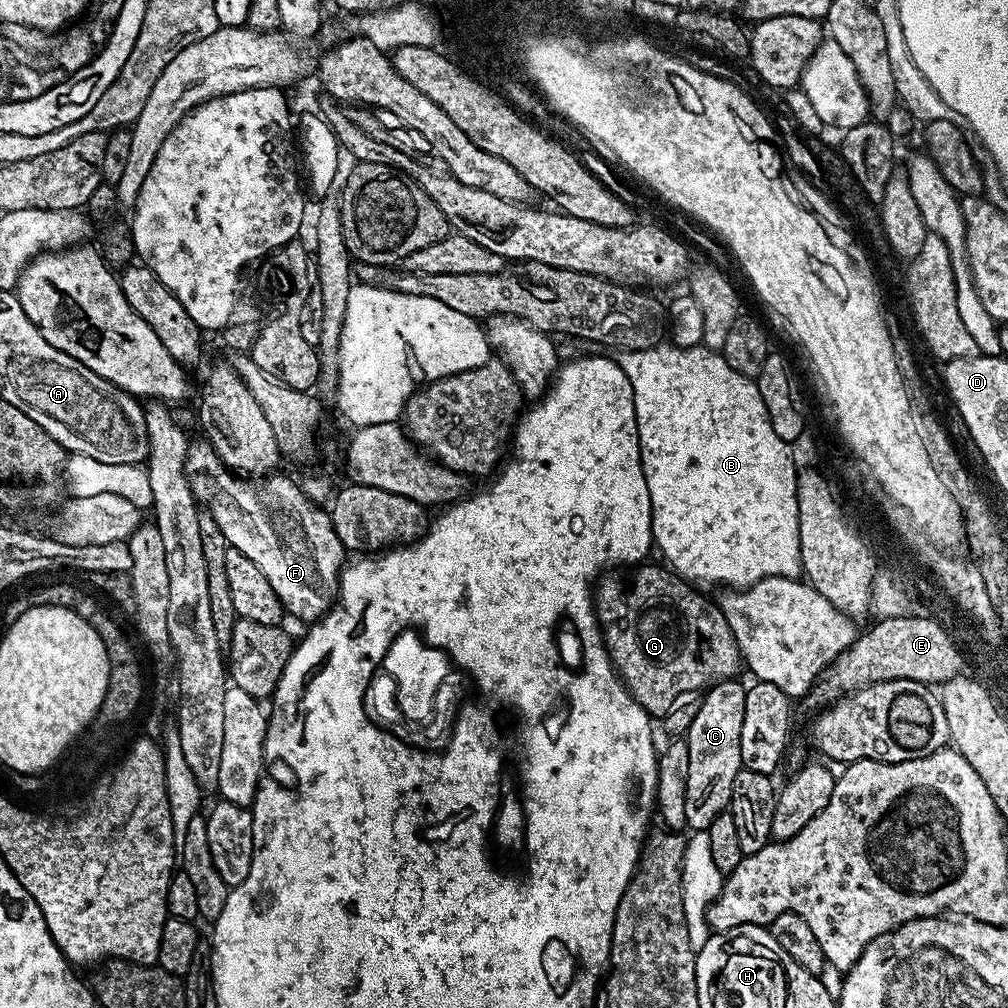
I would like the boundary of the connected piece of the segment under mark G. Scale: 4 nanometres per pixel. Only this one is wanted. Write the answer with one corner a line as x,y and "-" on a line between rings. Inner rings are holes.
644,562
635,569
636,572
632,576
632,581
628,584
628,589
624,589
616,580
601,579
594,588
594,607
596,610
596,620
600,623
600,632
604,636
604,648
608,652
608,656
612,659
612,667
615,668
617,676
624,681
625,688
635,700
647,710
649,716
653,718
663,718
672,708
675,708
681,698
687,697
687,692
703,693
705,690
713,688
716,684
721,684
723,680
731,680
737,675
736,671
742,668
742,657
740,648
736,645
734,634
730,630
730,626
724,617
724,611
715,603
712,604
703,596
699,587
693,586
687,580
676,575
675,572
667,567
659,568
656,564
648,564

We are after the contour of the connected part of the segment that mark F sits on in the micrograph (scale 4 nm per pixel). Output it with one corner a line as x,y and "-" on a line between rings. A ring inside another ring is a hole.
229,471
225,476
188,476
188,482
189,482
189,486
191,486
192,490
193,490
193,494
196,497
197,501
203,502
204,504
205,504
205,502
208,504
213,504
213,506
212,505
208,505
208,506
211,506
210,511
212,513
212,516
215,517
216,521
218,522
220,529
222,530
222,534
225,536
226,539
228,539
229,545
231,545
231,547
233,547
233,548
236,548
242,554
246,554
246,558
250,558
254,562
254,566
258,566
258,570
262,570
262,574
266,574
266,578
270,578
270,586
274,586
274,594
278,594
278,598
280,599
280,601
283,602
285,613
287,613
287,615
289,617
297,616
297,618
300,620
308,620
307,622
315,622
315,621
319,620
320,617
323,616
324,613
327,612
329,608
332,607
334,601
337,599
337,596
338,596
338,593
340,590
340,574
346,563
346,552
343,547
336,546
336,545
340,544
340,539
338,538
338,534
334,534
334,530
332,529
331,515
329,515
329,513
327,511
325,511
325,509
323,512
323,510
320,509
323,507
321,507
321,505
319,503
309,500
307,494
304,492
303,487
301,487
301,485
299,483
297,483
297,481
295,484
295,482
292,481
290,477
278,476
278,475
279,474
265,475
263,477
263,479
261,479
259,481
259,482
261,482
261,484
258,486
256,486
256,485
253,486
251,483
245,482
243,479
241,479
241,477
239,475
233,474
231,471
-
230,494
232,494
232,496
234,496
234,498
236,498
236,500
240,500
240,506
242,506
242,508
232,508
232,504
230,504
-
324,544
333,544
334,546
336,546
336,549
333,550
332,557
330,557
329,560
327,560
327,558
324,557

